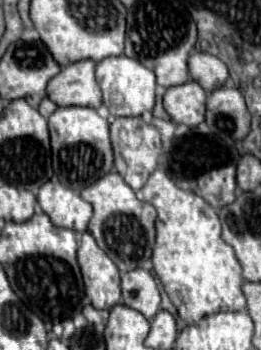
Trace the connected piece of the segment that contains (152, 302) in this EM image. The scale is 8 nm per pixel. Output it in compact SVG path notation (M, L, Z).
M133 269L121 277L121 289L123 289L123 303L139 313L143 313L147 319L153 319L159 311L159 289L155 279L145 269Z

